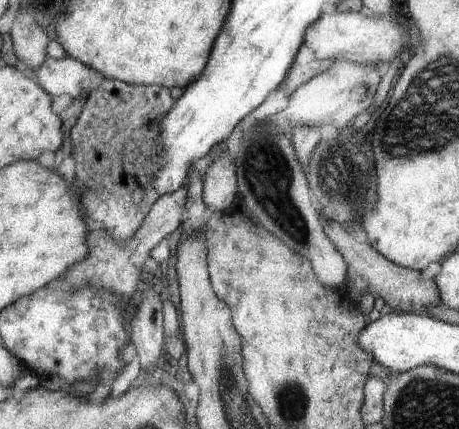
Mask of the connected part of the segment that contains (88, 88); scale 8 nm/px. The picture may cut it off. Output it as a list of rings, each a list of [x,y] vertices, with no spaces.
[[[68,55],[59,59],[46,57],[46,60],[35,68],[34,78],[54,96],[68,95],[72,98],[84,93],[89,96],[106,79],[93,68]]]

